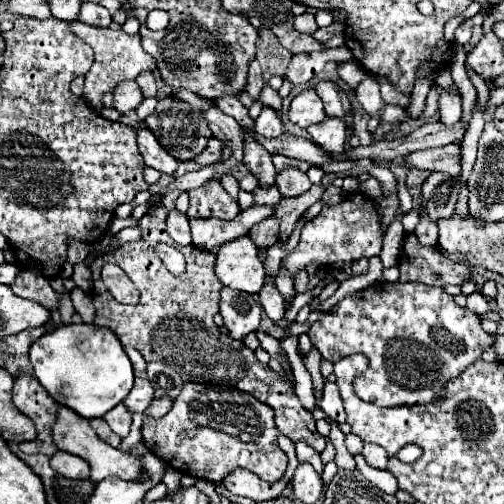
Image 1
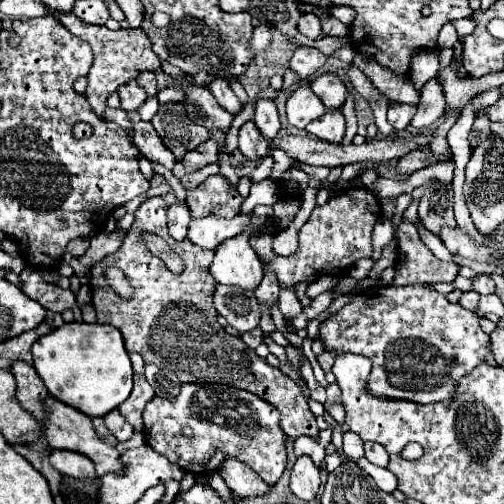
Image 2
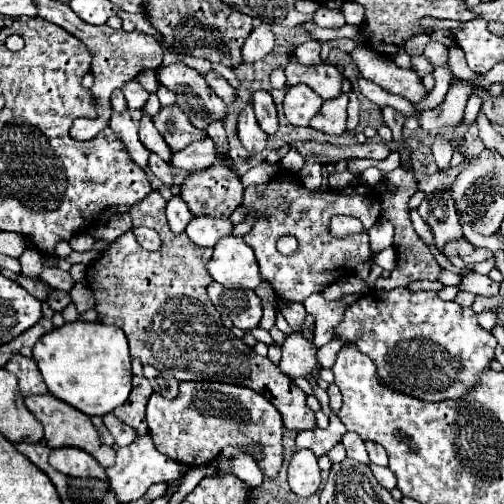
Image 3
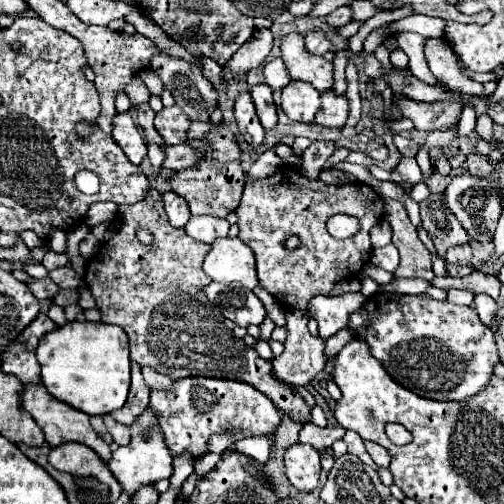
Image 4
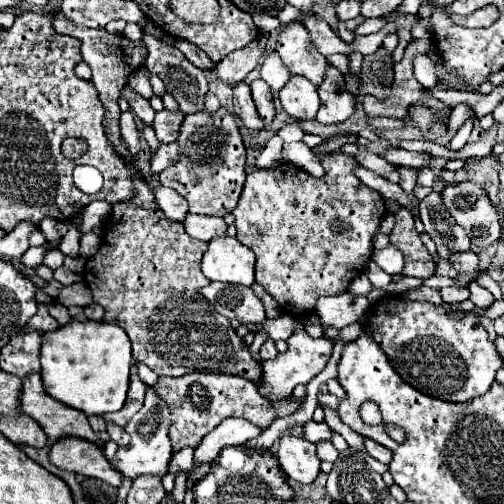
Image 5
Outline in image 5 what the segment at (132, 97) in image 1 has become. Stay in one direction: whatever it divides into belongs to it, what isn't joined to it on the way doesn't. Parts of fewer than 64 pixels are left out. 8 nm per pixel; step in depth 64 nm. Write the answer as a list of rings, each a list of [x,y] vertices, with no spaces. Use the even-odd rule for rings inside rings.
[[[142,68],[140,72],[134,72],[132,76],[130,76],[130,80],[128,80],[128,84],[130,84],[130,90],[134,90],[134,92],[138,92],[138,96],[142,96],[142,98],[146,98],[146,100],[150,100],[152,98],[152,86],[150,86],[150,82],[148,82],[148,72]]]

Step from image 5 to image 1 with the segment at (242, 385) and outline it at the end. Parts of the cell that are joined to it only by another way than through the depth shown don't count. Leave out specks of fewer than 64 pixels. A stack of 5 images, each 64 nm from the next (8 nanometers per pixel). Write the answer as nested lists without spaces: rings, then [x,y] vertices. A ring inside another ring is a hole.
[[[184,384],[180,396],[174,400],[172,410],[164,418],[160,420],[144,418],[144,424],[142,424],[142,440],[150,452],[160,456],[170,468],[208,482],[222,482],[236,468],[250,470],[264,482],[270,482],[270,484],[278,482],[286,472],[288,458],[278,448],[276,434],[278,434],[278,428],[274,424],[274,412],[270,406],[252,398],[248,392],[240,392],[240,390],[224,388],[216,384]]]

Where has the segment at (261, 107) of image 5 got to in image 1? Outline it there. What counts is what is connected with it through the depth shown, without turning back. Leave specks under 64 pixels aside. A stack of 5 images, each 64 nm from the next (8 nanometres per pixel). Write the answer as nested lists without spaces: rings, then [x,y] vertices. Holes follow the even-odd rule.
[[[264,106],[264,110],[260,112],[260,116],[256,118],[254,132],[260,134],[260,136],[266,136],[266,138],[278,138],[284,132],[284,126],[282,126],[278,114],[272,108]]]

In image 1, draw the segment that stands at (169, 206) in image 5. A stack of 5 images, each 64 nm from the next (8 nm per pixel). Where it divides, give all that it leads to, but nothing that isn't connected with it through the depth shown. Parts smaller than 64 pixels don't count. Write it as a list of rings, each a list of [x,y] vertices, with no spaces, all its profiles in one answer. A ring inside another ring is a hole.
[[[176,208],[170,210],[168,214],[168,234],[172,236],[172,240],[180,246],[188,246],[192,244],[192,236],[190,236],[190,226],[188,226],[188,216],[178,212]]]

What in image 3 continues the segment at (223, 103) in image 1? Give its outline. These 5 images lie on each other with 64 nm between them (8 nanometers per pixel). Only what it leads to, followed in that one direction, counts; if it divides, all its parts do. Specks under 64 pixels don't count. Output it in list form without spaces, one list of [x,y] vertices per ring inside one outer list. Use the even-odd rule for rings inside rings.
[[[208,72],[206,74],[206,84],[212,88],[212,92],[216,92],[218,98],[224,100],[224,104],[232,104],[236,100],[236,90],[216,72]]]

